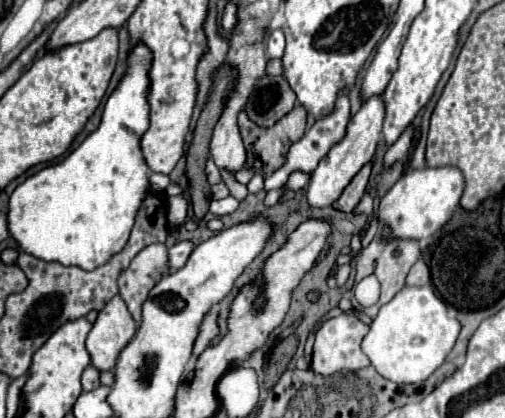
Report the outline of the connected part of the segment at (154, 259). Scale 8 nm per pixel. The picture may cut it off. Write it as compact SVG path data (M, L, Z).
M164 244L146 246L130 266L120 274L118 288L120 296L126 302L132 318L140 324L140 306L146 300L150 288L168 274L168 248Z

